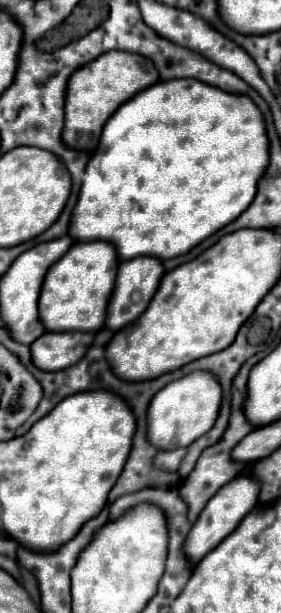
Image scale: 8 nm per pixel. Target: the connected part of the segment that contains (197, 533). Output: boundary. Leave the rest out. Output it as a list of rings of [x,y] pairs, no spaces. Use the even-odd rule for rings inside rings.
[[[250,472],[236,476],[234,480],[230,480],[230,484],[224,484],[206,504],[206,508],[202,510],[202,514],[198,516],[196,524],[192,526],[186,538],[184,554],[190,558],[190,564],[198,564],[210,550],[214,550],[256,504],[258,504],[258,480],[250,480]]]

